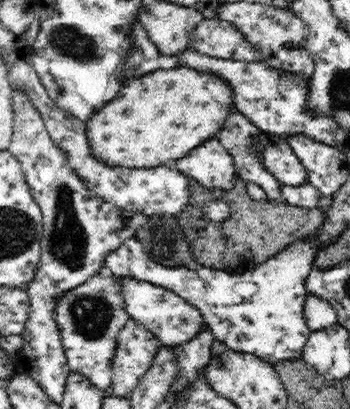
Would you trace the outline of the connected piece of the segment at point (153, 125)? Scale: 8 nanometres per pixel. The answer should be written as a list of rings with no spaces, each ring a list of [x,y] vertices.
[[[184,66],[161,69],[126,80],[112,101],[86,122],[92,156],[113,168],[170,166],[224,127],[234,104],[226,80]]]

